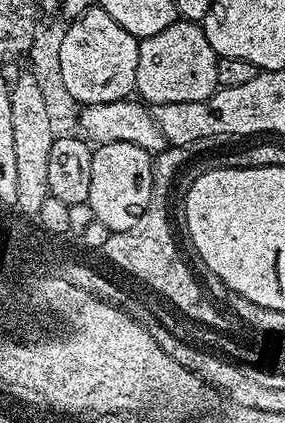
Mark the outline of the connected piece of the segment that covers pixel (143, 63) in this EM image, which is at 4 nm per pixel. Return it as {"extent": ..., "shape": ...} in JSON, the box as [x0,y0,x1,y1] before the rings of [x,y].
{"extent":[134,18,220,106],"shape":[[[179,18],[172,26],[164,26],[160,34],[139,40],[134,87],[137,95],[150,106],[168,102],[200,102],[219,89],[219,63],[220,57],[212,50],[201,23]]]}

